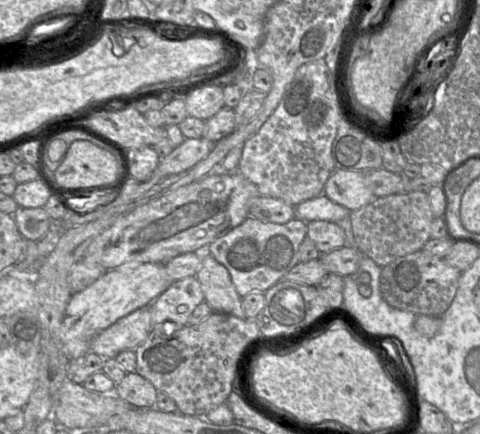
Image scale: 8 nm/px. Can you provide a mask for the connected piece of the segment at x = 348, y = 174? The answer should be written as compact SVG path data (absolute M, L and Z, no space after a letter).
M335 169L325 183L323 194L333 202L352 211L374 199L362 171Z

